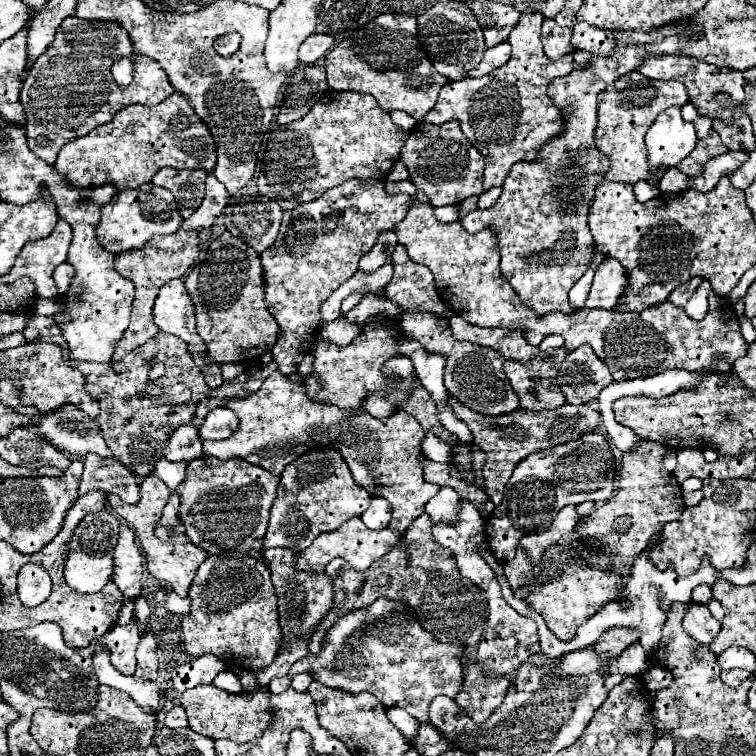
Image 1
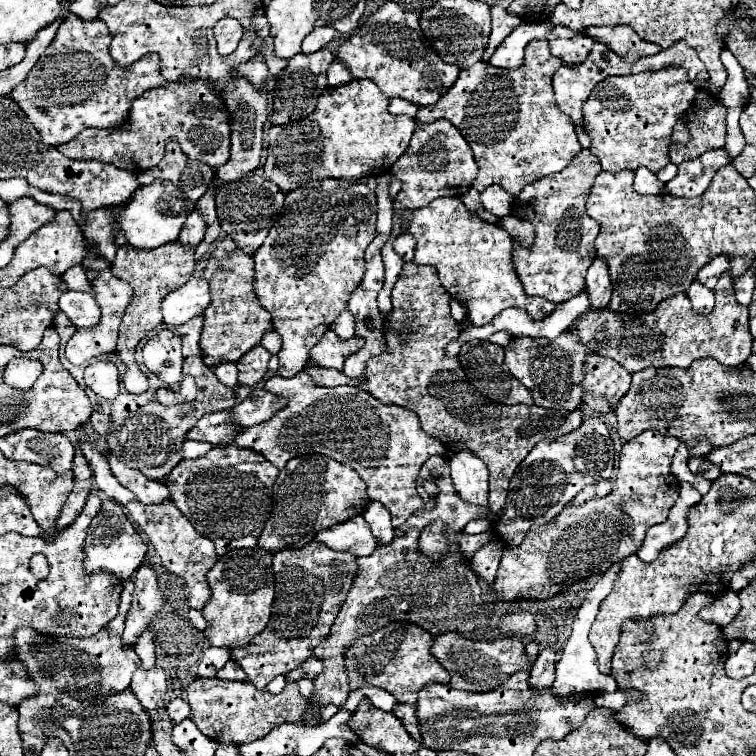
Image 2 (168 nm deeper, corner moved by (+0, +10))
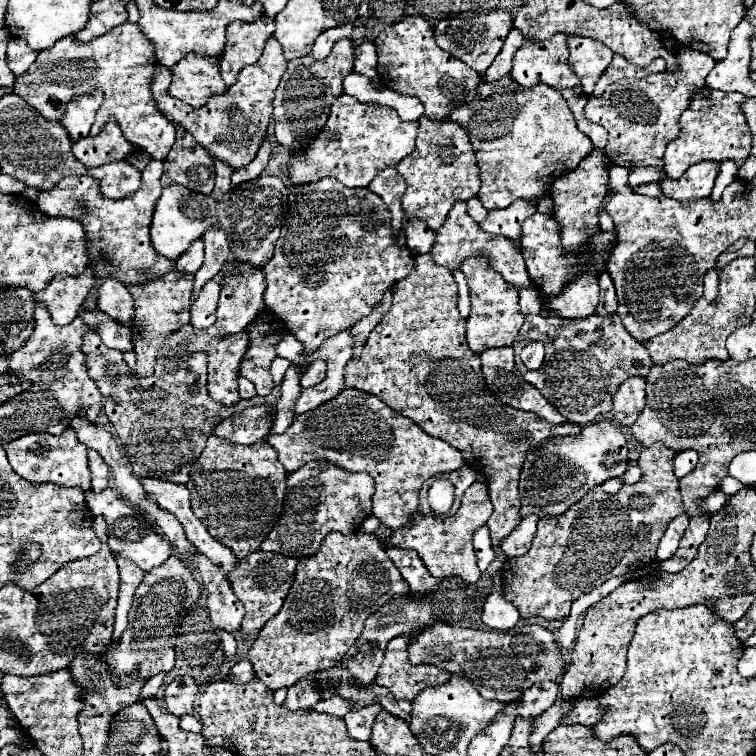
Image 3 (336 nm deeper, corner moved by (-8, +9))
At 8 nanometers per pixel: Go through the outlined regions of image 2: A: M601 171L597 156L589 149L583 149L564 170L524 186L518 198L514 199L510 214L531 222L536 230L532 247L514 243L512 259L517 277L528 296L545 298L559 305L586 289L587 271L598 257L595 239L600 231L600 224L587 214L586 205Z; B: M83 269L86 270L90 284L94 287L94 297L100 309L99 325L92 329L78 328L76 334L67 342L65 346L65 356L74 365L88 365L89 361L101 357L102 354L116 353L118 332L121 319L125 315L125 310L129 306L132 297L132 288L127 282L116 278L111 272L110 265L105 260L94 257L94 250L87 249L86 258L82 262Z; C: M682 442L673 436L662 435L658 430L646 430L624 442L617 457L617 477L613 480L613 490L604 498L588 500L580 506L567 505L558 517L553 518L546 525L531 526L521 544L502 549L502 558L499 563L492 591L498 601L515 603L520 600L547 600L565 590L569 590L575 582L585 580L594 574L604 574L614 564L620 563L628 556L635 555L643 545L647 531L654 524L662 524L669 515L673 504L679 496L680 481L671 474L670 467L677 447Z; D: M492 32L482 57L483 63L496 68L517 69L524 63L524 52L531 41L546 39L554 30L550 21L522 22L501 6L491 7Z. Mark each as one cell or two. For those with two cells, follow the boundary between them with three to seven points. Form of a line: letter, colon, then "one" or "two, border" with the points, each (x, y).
A: one
B: one
C: one
D: two, border (522, 22), (494, 50), (487, 60), (488, 62)

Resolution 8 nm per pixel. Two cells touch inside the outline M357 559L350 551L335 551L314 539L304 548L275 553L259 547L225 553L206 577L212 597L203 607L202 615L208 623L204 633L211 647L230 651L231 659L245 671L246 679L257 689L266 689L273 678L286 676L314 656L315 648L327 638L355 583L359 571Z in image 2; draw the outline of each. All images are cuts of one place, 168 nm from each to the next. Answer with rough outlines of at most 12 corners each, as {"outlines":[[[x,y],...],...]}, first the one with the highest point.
{"outlines":[[[314,539],[273,553],[267,627],[230,651],[266,689],[314,656],[357,559]],[[238,548],[208,571],[211,647],[233,651],[267,627],[273,553]]]}

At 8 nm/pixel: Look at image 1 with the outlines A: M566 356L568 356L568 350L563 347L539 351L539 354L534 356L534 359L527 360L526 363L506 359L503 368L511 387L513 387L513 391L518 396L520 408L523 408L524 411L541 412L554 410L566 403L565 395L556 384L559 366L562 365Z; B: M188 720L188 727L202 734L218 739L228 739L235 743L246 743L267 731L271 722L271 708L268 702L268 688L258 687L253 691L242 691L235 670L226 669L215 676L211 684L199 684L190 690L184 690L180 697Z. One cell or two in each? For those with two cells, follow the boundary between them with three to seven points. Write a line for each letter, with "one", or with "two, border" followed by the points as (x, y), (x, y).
A: one
B: two, border (211, 683), (230, 693), (242, 691)

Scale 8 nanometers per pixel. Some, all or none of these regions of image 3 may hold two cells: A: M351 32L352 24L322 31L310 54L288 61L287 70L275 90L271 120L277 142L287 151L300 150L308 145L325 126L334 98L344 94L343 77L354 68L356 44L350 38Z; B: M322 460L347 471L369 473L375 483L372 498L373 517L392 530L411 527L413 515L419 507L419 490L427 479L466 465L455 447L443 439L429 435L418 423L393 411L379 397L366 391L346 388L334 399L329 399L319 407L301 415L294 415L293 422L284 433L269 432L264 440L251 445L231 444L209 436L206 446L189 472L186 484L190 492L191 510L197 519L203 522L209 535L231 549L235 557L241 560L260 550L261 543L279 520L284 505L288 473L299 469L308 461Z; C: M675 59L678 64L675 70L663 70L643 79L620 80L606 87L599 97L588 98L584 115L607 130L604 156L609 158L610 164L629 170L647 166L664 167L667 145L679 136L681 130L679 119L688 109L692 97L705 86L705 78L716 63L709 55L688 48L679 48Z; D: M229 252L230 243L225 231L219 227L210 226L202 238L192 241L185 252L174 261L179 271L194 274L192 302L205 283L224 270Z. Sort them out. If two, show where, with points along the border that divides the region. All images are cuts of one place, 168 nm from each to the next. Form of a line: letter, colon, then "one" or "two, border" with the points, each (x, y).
A: two, border (349, 37), (339, 38), (324, 58), (314, 58), (309, 54)
B: two, border (264, 440), (274, 449), (279, 462), (288, 472)
C: one
D: two, border (202, 237), (204, 243), (203, 259), (200, 267), (193, 273)

